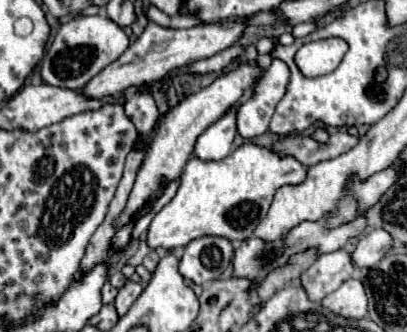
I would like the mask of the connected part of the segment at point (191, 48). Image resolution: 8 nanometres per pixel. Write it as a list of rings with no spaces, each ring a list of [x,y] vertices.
[[[149,21],[143,35],[129,45],[129,49],[109,67],[105,67],[99,75],[95,75],[85,87],[87,95],[107,95],[107,91],[125,91],[127,87],[139,83],[153,83],[165,77],[169,71],[183,67],[187,63],[207,59],[215,53],[221,53],[233,47],[243,37],[245,25],[237,21],[217,23],[217,25],[197,25],[191,29],[165,29]]]

